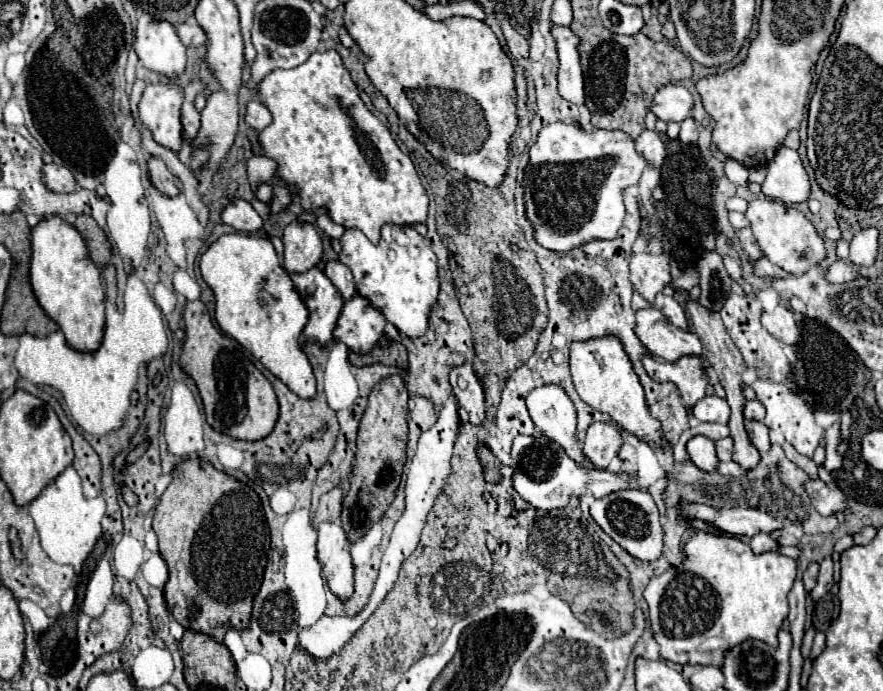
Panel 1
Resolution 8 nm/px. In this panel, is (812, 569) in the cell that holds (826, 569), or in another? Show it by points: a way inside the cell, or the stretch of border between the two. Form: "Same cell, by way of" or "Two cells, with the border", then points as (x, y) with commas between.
Two cells, with the border (808, 593), (811, 592), (811, 590), (816, 586), (820, 564)

